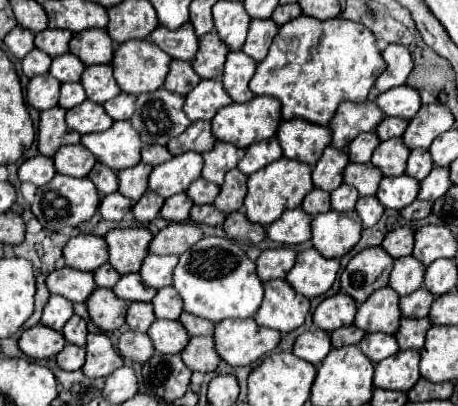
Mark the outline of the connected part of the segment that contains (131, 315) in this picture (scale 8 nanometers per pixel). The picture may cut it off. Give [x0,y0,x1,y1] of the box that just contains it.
[126,302,156,332]

